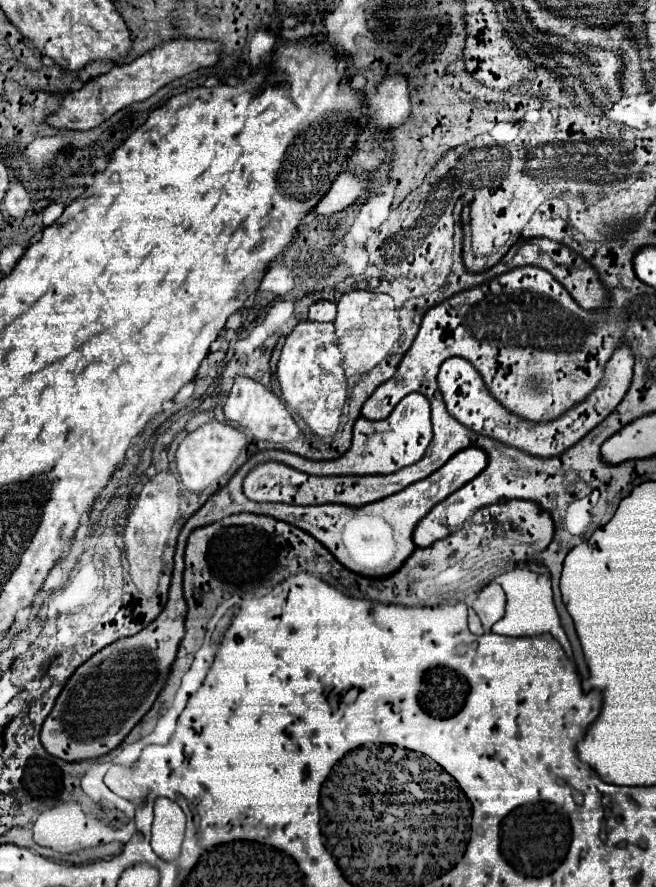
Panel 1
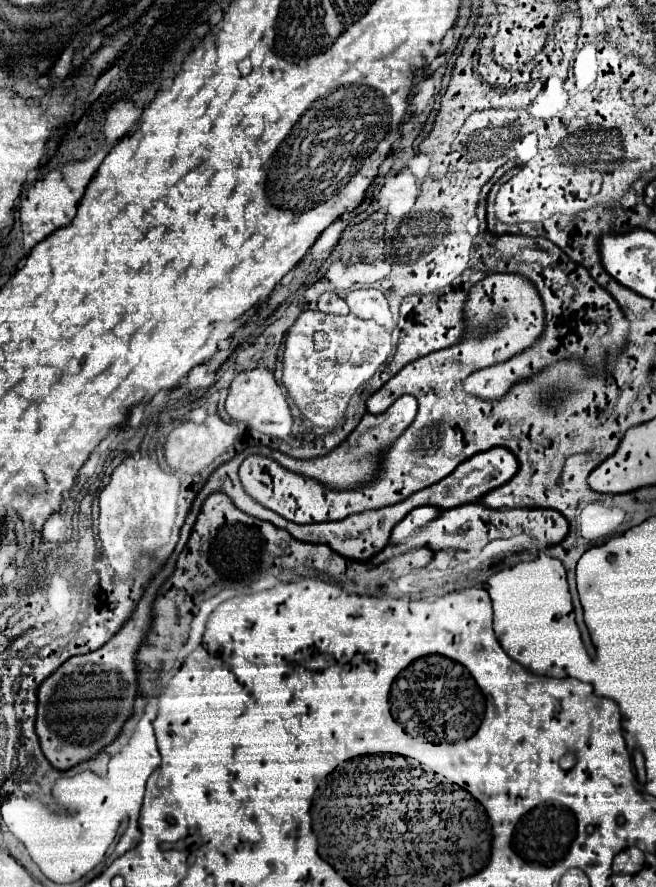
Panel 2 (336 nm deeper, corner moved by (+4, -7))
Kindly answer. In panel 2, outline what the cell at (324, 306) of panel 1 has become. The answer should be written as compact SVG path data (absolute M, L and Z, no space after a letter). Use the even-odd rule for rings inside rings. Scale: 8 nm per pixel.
M326 292L318 298L318 310L324 314L336 314L336 316L346 316L348 314L348 304L344 302L344 298L340 298L338 294Z

